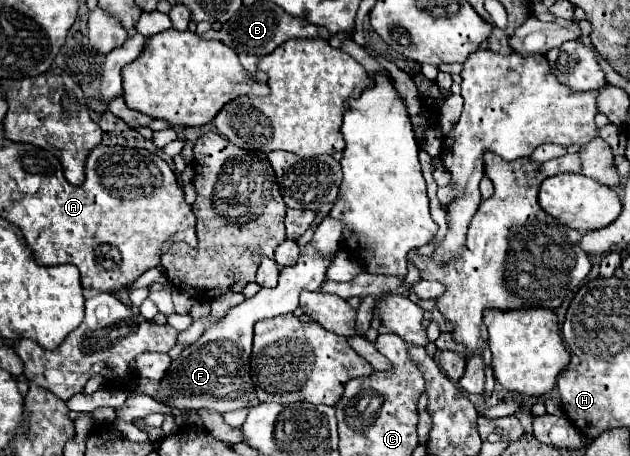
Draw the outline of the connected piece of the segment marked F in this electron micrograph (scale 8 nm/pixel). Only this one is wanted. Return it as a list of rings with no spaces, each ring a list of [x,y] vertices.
[[[306,243],[300,249],[300,259],[292,267],[280,271],[278,287],[260,289],[260,293],[244,303],[232,307],[228,315],[212,325],[194,345],[182,351],[178,359],[172,361],[166,377],[160,381],[162,389],[156,393],[156,401],[168,401],[180,411],[198,411],[212,409],[218,413],[236,411],[250,407],[250,401],[256,397],[254,385],[250,379],[250,353],[252,353],[252,327],[260,319],[270,319],[276,315],[292,313],[298,307],[300,291],[318,291],[326,279],[326,271],[332,265],[334,255],[322,255]]]

